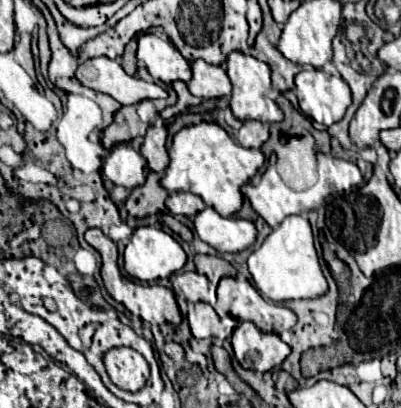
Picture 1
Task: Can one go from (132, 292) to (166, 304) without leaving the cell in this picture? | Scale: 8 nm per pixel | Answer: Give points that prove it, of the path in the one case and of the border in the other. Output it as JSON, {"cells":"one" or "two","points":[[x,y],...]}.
{"cells":"one","points":[[132,300]]}

